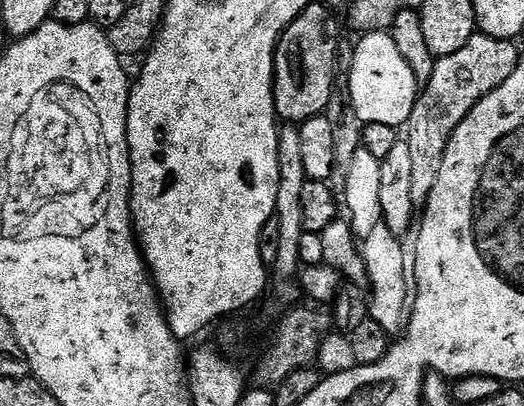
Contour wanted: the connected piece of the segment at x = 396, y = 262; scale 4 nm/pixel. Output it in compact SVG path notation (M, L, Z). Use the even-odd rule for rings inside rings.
M383 222L361 241L362 257L367 263L366 286L371 287L369 318L377 321L377 325L381 325L385 333L392 337L404 334L409 318L409 255L403 252L403 242Z

